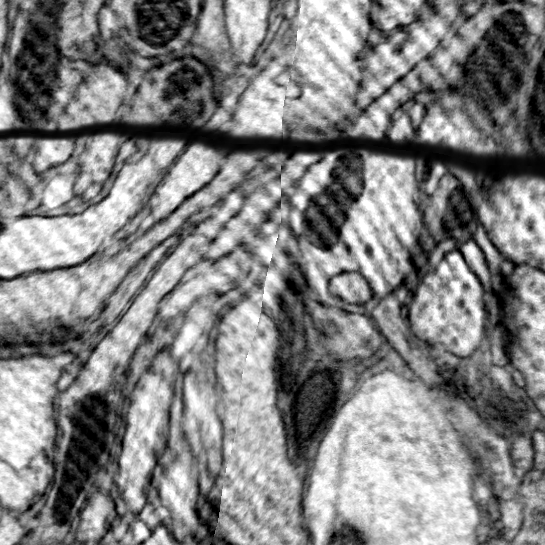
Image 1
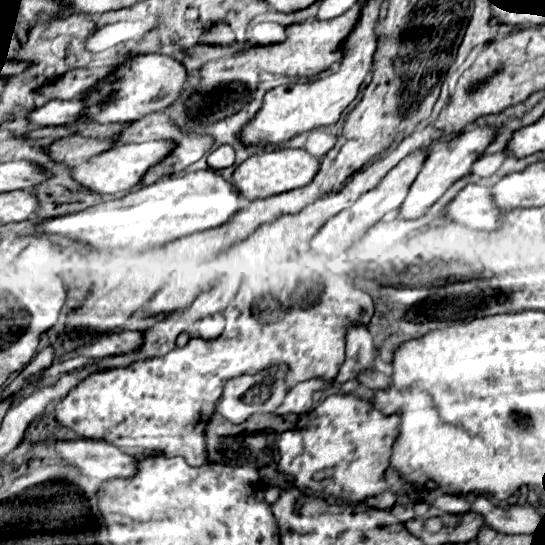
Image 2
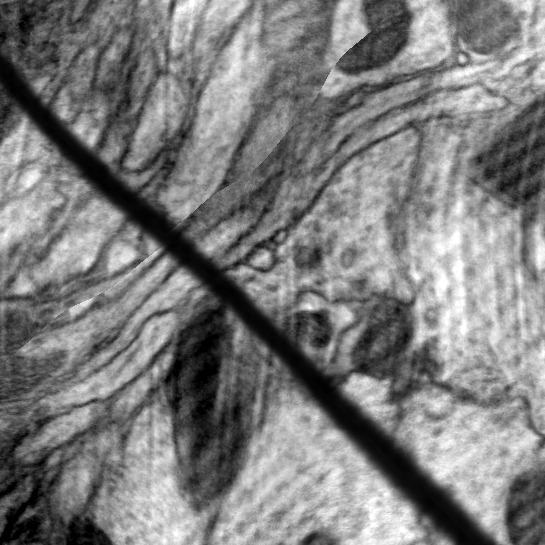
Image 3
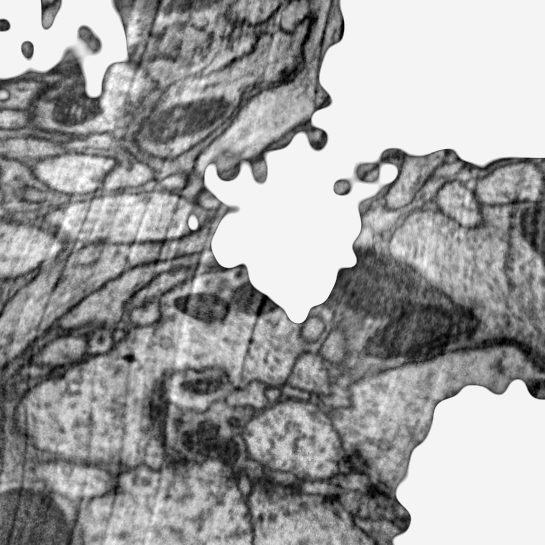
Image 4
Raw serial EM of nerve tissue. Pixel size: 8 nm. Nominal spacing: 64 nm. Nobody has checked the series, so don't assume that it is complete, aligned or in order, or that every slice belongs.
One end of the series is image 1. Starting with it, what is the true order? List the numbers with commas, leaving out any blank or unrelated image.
1, 4, 2, 3

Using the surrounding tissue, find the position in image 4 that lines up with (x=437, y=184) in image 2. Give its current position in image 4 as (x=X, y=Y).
(x=420, y=174)

